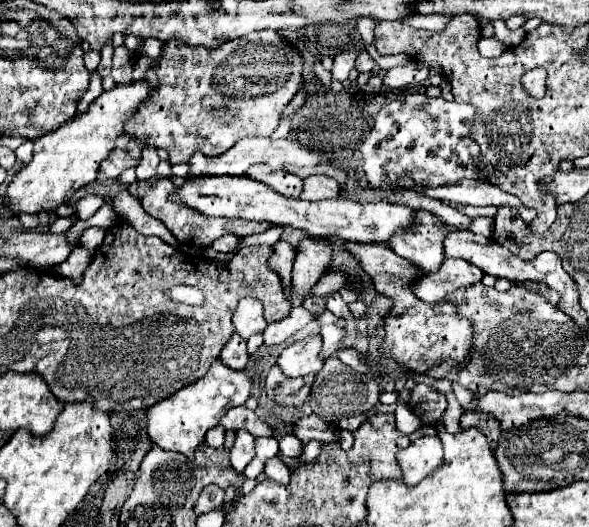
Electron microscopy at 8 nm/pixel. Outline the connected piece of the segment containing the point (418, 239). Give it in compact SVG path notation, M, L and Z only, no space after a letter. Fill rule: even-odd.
M419 210L415 230L395 234L395 238L391 238L391 250L409 262L415 262L425 272L437 272L445 260L443 240L447 234L447 224L443 224L435 214Z

